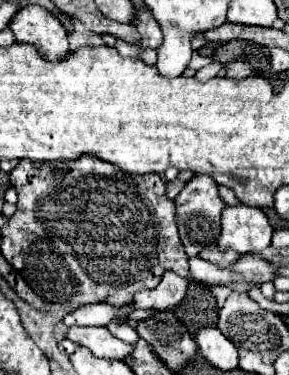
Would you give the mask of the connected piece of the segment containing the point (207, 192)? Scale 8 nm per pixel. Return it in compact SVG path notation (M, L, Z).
M195 175L185 189L175 197L177 205L177 227L179 227L179 237L185 245L185 251L189 257L199 255L199 251L207 245L215 245L217 235L219 235L219 213L225 207L225 203L219 199L217 193L217 183L207 177L207 175Z

